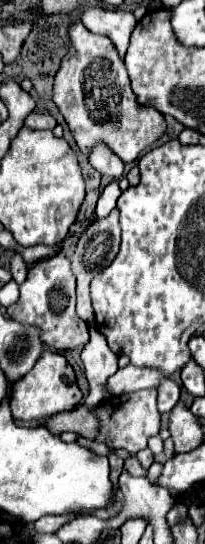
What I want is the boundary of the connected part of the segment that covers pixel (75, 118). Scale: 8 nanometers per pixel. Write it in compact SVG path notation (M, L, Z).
M75 22L69 28L69 40L69 50L55 74L53 102L67 120L83 154L87 154L89 148L93 148L93 142L101 138L109 142L109 148L113 148L123 162L135 162L145 148L165 134L167 124L163 114L151 106L137 104L125 64L109 38L93 34L81 22Z

